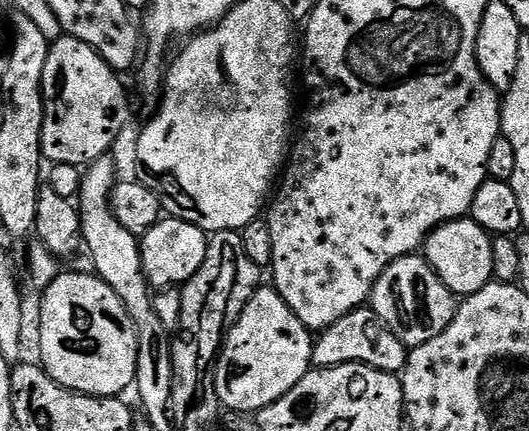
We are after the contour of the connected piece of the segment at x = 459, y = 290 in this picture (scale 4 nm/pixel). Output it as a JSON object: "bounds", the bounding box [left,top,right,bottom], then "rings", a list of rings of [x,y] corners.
{"bounds":[425,216,495,296],"rings":[[[469,216],[446,222],[427,235],[425,257],[437,276],[456,296],[466,296],[488,286],[495,277],[493,272],[493,238]]]}

